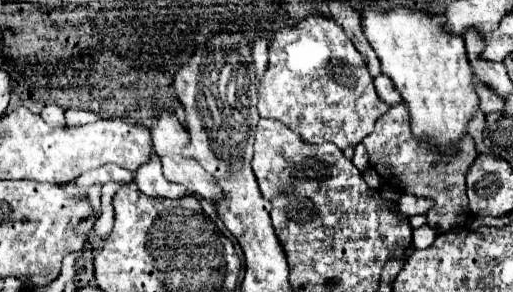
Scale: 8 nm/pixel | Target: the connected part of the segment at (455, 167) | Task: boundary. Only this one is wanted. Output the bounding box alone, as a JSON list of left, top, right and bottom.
[363,103,477,233]

